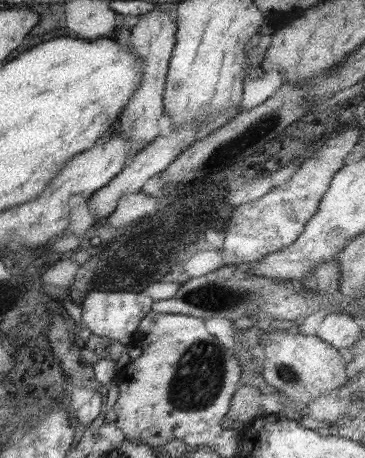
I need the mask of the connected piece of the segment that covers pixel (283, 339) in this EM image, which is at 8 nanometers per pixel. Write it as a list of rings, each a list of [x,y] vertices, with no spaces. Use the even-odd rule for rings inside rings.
[[[294,330],[287,334],[284,331],[273,331],[262,335],[262,342],[264,343],[263,376],[266,382],[299,406],[310,406],[314,400],[329,394],[332,389],[338,389],[342,383],[349,383],[348,360],[342,352],[320,339],[318,335],[305,335],[301,331]]]

